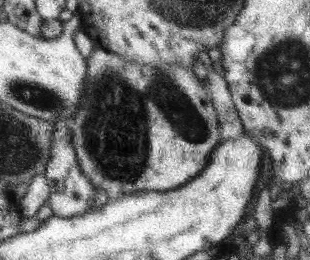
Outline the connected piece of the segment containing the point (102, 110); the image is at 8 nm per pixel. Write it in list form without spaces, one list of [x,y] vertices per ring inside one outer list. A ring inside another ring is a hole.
[[[95,46],[91,57],[86,59],[88,65],[88,76],[84,85],[83,95],[80,104],[77,106],[76,112],[73,114],[72,122],[72,146],[76,144],[75,155],[77,156],[81,171],[88,177],[92,183],[96,194],[102,200],[116,200],[124,194],[140,193],[148,190],[168,191],[185,185],[190,179],[193,179],[207,164],[212,149],[224,141],[218,134],[216,109],[211,101],[211,96],[207,94],[206,88],[201,85],[195,74],[188,68],[180,68],[180,66],[164,65],[162,68],[154,68],[154,66],[146,66],[128,62],[121,56],[114,54],[112,51],[104,47]]]

